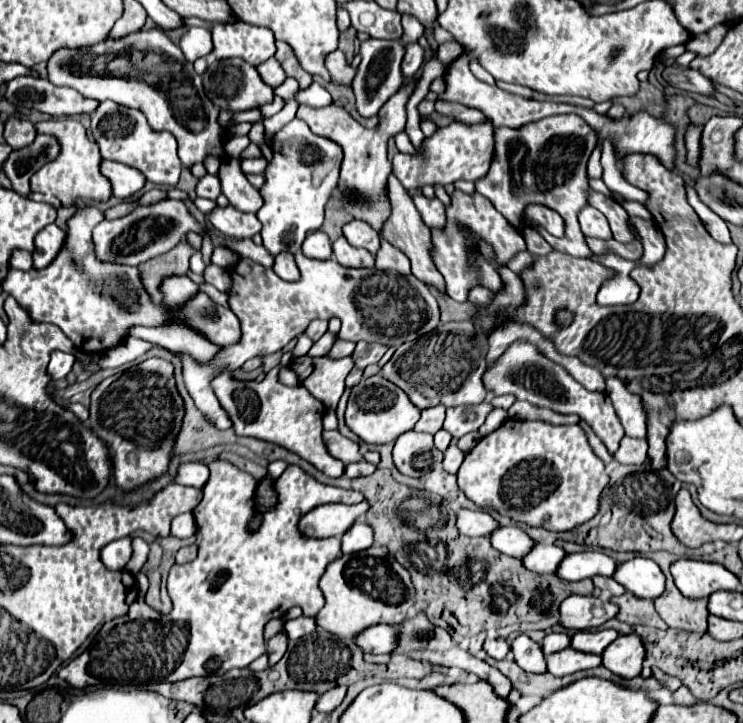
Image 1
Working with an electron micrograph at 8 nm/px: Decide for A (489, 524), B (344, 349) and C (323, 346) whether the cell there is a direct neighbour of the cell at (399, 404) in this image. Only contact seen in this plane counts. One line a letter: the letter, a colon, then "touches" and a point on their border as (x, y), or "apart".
A: apart
B: apart
C: apart

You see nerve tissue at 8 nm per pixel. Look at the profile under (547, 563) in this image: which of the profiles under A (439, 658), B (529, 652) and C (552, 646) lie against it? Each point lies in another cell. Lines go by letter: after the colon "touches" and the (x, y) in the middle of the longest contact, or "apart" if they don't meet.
A: apart
B: apart
C: apart

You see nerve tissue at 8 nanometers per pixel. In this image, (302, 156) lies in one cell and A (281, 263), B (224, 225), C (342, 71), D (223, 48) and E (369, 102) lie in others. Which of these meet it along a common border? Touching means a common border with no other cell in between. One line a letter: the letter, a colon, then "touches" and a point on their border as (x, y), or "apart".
A: touches (286, 251)
B: touches (260, 222)
C: apart
D: apart
E: apart

